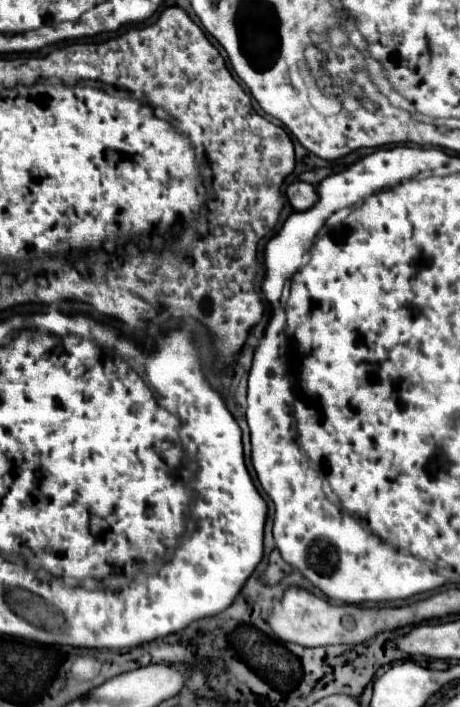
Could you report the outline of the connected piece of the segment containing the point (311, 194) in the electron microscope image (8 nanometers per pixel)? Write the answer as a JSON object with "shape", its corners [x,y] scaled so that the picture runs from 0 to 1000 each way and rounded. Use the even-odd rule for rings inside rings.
{"shape":[[[641,256],[624,264],[620,270],[637,298],[663,298],[680,290],[680,284],[689,284],[689,273],[685,273],[685,264],[672,262],[672,259],[659,259],[659,256]]]}

